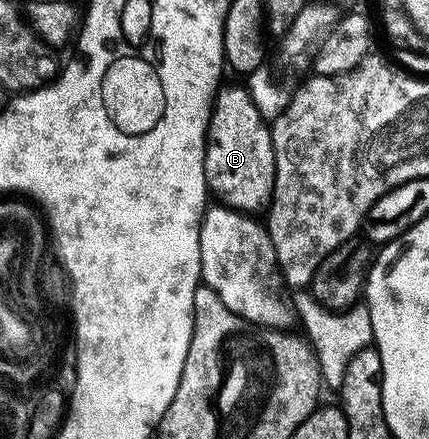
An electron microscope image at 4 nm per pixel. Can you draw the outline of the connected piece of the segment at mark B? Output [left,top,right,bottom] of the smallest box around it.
[205,85,275,213]

